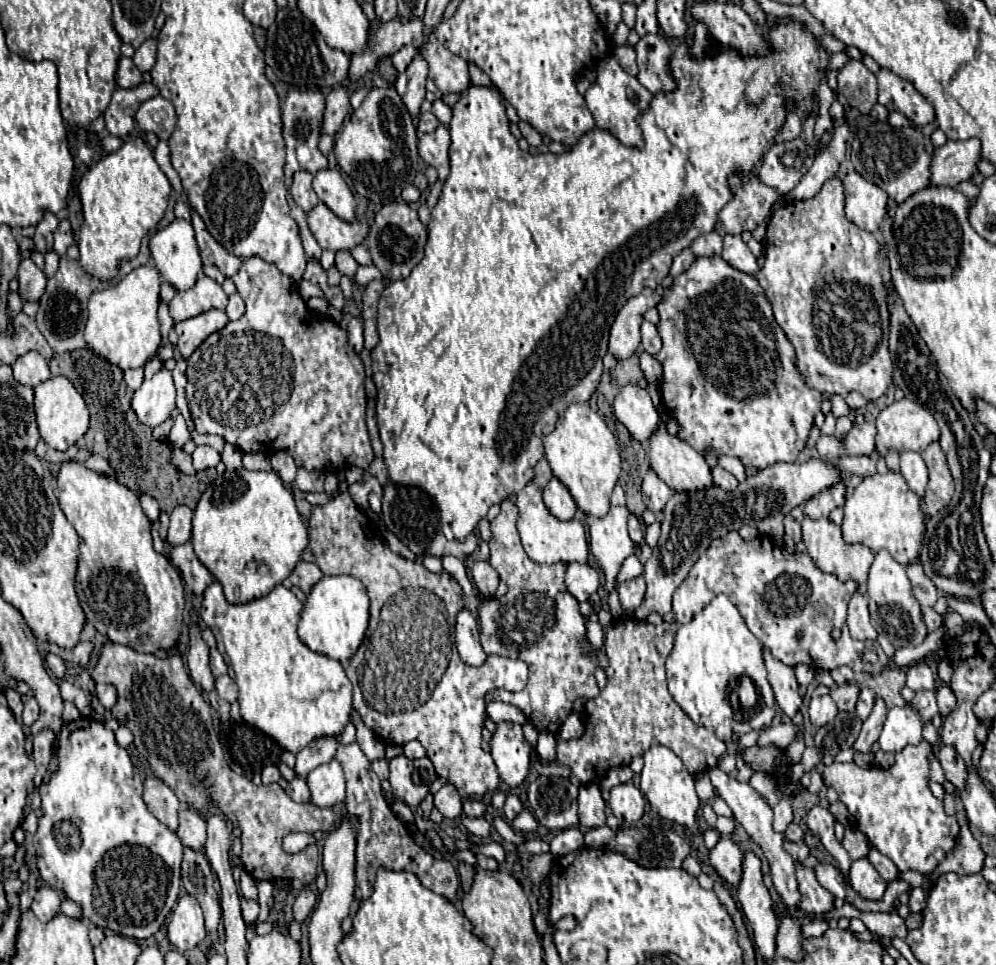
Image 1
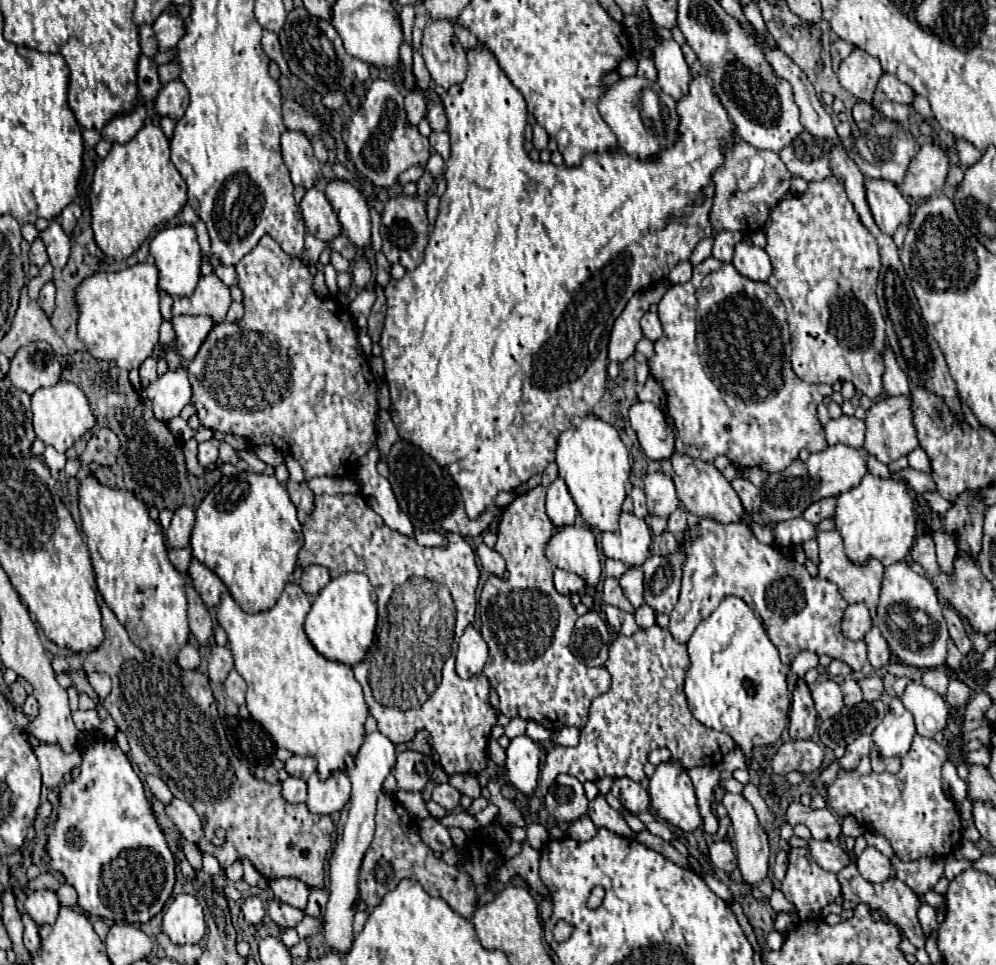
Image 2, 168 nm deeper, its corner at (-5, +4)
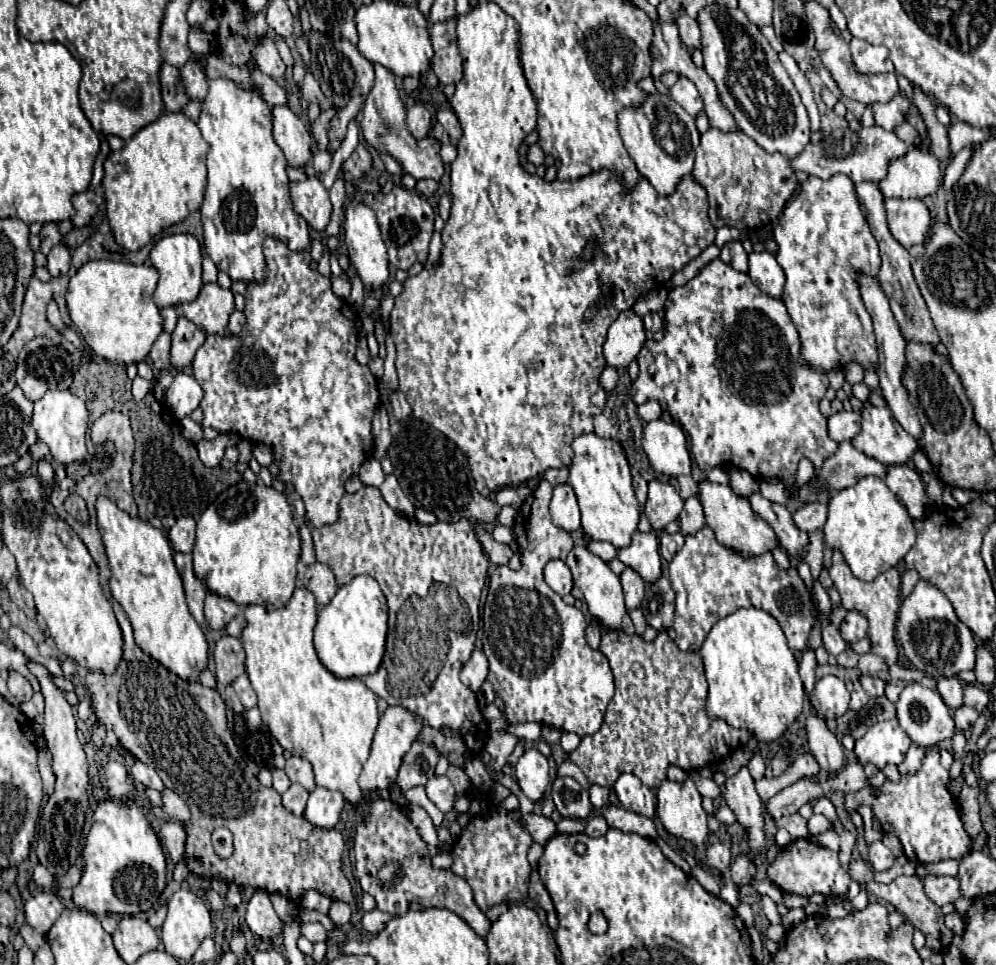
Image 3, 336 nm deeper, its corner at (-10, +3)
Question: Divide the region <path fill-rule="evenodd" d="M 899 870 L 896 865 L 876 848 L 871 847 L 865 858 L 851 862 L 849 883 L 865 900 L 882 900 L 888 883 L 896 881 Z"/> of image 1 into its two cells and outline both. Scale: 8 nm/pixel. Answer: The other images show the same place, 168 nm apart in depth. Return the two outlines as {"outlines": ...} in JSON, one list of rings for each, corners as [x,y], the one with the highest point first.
{"outlines":[[[[871,847],[870,851],[868,851],[868,855],[866,855],[866,858],[868,862],[874,866],[876,872],[880,874],[881,878],[887,880],[888,883],[898,879],[898,867],[894,865],[888,856],[884,856],[884,854],[880,853],[878,849]]],[[[866,857],[851,862],[848,879],[853,890],[865,900],[882,900],[888,887],[888,881],[881,878]]]]}

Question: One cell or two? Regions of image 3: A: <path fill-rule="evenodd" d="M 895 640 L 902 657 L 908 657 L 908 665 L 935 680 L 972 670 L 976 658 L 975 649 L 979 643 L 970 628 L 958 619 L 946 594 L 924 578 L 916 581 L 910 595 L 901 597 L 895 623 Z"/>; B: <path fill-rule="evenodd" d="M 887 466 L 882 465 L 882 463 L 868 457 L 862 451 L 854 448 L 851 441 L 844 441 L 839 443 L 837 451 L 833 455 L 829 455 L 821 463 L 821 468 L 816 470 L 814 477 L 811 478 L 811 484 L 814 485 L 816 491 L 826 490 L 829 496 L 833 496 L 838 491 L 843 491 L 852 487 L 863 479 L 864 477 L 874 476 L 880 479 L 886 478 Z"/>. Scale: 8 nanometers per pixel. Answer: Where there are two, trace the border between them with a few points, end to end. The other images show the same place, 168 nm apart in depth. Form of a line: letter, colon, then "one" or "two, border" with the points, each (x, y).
A: one
B: one

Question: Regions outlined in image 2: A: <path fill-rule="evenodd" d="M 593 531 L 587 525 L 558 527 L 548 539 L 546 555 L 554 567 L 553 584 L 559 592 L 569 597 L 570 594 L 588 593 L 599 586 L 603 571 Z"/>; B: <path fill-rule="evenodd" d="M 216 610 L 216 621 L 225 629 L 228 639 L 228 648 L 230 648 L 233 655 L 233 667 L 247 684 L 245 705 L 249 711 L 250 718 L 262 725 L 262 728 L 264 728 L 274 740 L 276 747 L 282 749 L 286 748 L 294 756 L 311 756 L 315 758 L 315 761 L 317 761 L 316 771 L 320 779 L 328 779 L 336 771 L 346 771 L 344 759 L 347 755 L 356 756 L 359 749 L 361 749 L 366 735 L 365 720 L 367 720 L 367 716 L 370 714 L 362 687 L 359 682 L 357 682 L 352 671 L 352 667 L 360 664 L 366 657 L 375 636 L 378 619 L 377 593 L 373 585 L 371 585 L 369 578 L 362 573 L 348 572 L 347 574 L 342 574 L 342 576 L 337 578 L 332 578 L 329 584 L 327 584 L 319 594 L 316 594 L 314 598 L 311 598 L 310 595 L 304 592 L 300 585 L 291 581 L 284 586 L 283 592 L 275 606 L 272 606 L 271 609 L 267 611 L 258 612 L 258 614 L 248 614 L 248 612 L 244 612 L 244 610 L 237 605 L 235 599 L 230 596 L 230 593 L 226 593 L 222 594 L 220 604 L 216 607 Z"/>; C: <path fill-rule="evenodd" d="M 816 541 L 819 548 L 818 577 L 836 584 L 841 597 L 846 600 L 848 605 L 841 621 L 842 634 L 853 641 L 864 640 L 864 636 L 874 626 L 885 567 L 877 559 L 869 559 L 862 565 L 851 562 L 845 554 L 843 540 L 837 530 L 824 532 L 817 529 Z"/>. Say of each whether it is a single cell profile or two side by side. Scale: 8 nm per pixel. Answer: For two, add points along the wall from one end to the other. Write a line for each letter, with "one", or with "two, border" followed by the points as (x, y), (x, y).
A: two, border (554, 567), (561, 567), (576, 573), (590, 590)
B: two, border (312, 598), (303, 622), (308, 640), (328, 659), (351, 667)
C: two, border (848, 605), (862, 602), (873, 619)

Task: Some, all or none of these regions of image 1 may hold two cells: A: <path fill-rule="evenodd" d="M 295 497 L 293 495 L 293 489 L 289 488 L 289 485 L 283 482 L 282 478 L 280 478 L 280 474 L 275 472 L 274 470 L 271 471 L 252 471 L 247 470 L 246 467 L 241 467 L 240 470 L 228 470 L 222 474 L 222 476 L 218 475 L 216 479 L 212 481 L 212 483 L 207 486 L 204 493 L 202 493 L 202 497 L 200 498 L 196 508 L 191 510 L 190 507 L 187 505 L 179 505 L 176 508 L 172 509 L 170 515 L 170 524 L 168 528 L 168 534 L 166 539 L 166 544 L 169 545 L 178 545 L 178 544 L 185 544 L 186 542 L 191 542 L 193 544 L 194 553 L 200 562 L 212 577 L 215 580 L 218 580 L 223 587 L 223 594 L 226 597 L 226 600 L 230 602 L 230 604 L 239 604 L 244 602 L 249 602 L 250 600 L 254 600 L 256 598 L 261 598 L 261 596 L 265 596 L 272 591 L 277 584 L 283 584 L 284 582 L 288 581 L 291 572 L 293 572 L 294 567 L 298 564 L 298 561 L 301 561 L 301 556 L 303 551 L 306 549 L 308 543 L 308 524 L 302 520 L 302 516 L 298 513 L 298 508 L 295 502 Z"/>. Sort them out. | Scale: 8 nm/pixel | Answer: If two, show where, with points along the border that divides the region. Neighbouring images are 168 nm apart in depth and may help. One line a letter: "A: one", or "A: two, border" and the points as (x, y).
A: two, border (193, 511), (191, 526), (191, 541)

